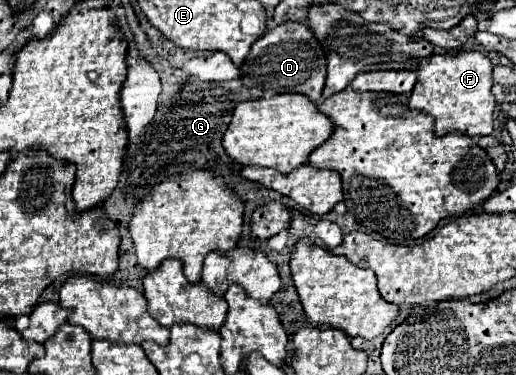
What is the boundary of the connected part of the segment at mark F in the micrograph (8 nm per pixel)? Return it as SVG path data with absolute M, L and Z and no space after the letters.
M462 50L458 54L432 54L420 60L418 82L410 94L410 108L436 118L434 134L462 132L466 136L488 136L494 126L494 94L490 92L492 64L482 52Z

